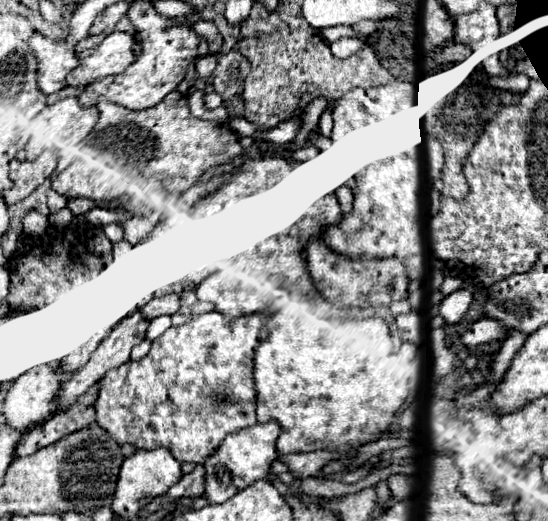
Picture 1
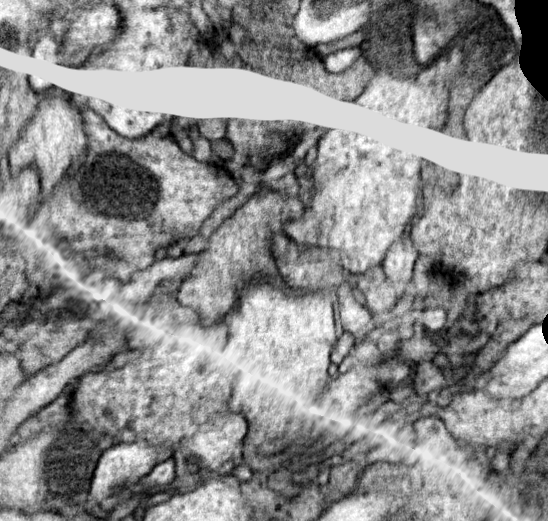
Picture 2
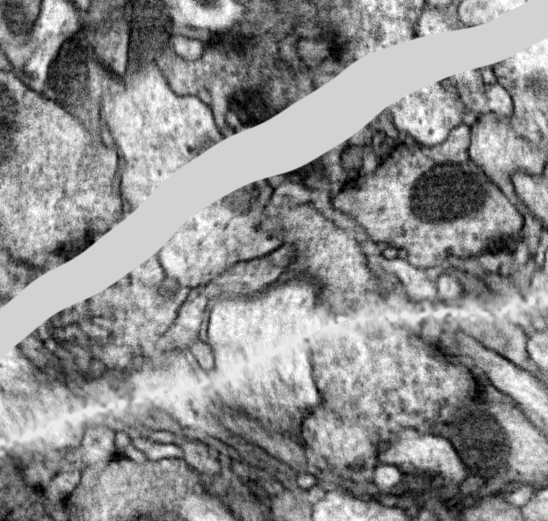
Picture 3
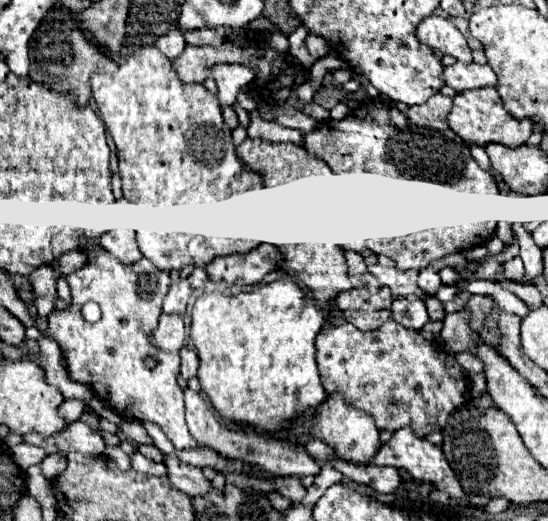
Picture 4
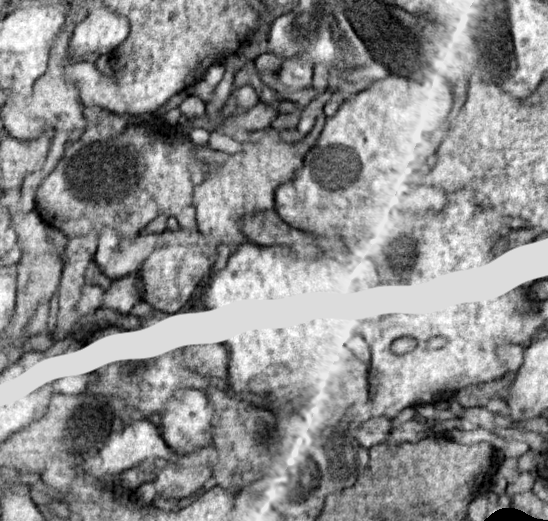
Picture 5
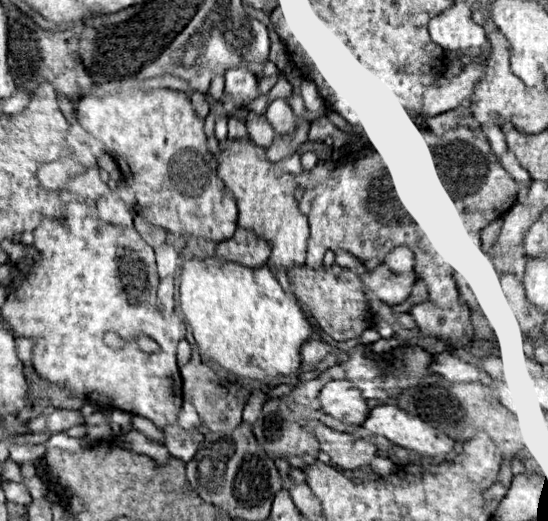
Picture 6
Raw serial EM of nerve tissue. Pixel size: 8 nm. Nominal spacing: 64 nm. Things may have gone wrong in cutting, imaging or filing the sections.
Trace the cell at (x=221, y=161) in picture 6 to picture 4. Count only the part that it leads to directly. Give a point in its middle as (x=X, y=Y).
(x=312, y=256)

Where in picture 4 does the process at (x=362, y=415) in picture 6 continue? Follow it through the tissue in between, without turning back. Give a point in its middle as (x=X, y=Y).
(x=355, y=437)

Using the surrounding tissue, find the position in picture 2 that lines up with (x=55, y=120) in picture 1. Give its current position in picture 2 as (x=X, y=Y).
(x=51, y=133)

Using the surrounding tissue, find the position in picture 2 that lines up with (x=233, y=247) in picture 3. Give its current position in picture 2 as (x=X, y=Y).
(x=324, y=228)

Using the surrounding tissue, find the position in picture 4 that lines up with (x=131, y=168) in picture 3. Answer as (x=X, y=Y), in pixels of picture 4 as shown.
(x=123, y=162)

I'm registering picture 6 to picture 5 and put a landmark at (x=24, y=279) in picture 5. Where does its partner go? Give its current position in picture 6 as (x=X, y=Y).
(x=517, y=271)

